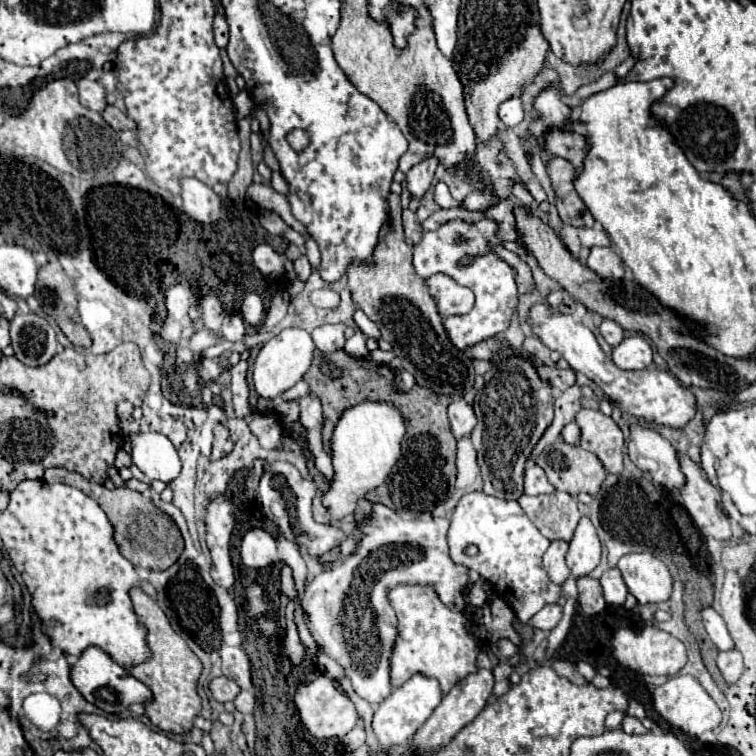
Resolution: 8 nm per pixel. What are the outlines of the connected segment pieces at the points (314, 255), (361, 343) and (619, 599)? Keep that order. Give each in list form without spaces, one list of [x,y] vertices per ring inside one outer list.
[[[306,232],[304,234],[304,244],[306,244],[306,256],[312,264],[312,268],[318,268],[318,262],[320,262],[320,252],[318,252],[318,244],[312,240],[312,236]]]
[[[356,330],[356,334],[346,340],[344,350],[346,350],[346,354],[350,354],[350,356],[354,356],[354,358],[366,358],[366,356],[368,356],[366,336],[364,336],[360,330]]]
[[[610,568],[608,572],[602,574],[600,584],[604,588],[604,598],[610,606],[622,606],[626,596],[628,596],[628,588],[622,580],[622,574],[618,568]]]

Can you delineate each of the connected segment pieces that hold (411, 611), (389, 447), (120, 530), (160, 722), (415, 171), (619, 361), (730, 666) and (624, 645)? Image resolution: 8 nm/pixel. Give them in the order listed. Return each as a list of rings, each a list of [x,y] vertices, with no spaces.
[[[398,586],[390,590],[390,602],[398,616],[398,638],[392,650],[392,686],[400,686],[416,672],[438,678],[446,694],[456,682],[478,670],[476,654],[482,644],[466,628],[466,616],[442,606],[438,594],[430,586]]]
[[[366,400],[342,414],[332,436],[332,464],[336,470],[336,480],[330,482],[330,490],[324,494],[324,506],[332,514],[332,520],[342,520],[352,514],[356,502],[366,496],[368,490],[386,480],[392,466],[400,458],[404,430],[402,414],[386,402]]]
[[[48,468],[44,480],[46,482],[62,482],[62,484],[82,490],[86,496],[92,496],[100,504],[100,508],[106,512],[106,516],[110,518],[110,522],[114,526],[114,538],[116,538],[122,554],[134,566],[140,566],[146,570],[168,570],[180,558],[180,554],[184,550],[184,538],[182,538],[178,526],[174,524],[174,520],[168,514],[158,510],[152,504],[152,500],[146,498],[144,494],[134,492],[130,488],[108,490],[102,484],[90,484],[78,472],[70,472],[64,468]]]
[[[134,588],[130,592],[136,614],[142,618],[142,624],[148,630],[148,642],[152,650],[150,662],[144,662],[142,666],[130,668],[130,674],[150,686],[154,692],[154,700],[146,704],[146,714],[164,732],[174,732],[174,734],[188,734],[194,728],[194,718],[202,712],[202,698],[196,690],[198,678],[202,672],[202,662],[198,656],[188,648],[188,644],[174,632],[170,626],[170,620],[166,614],[160,610],[156,600],[152,600],[146,592]]]
[[[430,154],[430,156],[426,156],[418,166],[414,166],[414,168],[406,174],[408,190],[410,190],[412,196],[422,198],[422,196],[426,194],[426,190],[432,186],[432,178],[434,178],[436,166],[438,166],[438,158]]]
[[[644,336],[624,338],[622,344],[614,348],[612,360],[620,370],[644,370],[652,364],[652,346]]]
[[[728,650],[728,652],[720,652],[716,658],[716,664],[726,680],[726,684],[734,684],[742,672],[744,672],[744,664],[742,664],[742,654],[738,650]]]
[[[656,624],[645,626],[637,631],[638,634],[634,630],[628,630],[626,626],[622,626],[620,632],[616,632],[612,638],[614,656],[622,666],[626,666],[628,670],[640,672],[640,674],[650,674],[650,676],[656,676],[656,674],[658,676],[674,676],[684,668],[684,664],[688,660],[686,646],[684,644],[680,646],[680,640],[676,640],[676,636],[666,630],[660,630]]]

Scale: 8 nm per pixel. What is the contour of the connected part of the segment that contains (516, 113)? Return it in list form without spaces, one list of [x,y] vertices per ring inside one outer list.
[[[508,98],[506,102],[500,104],[500,110],[498,110],[498,116],[500,120],[512,128],[512,126],[518,126],[524,118],[524,110],[522,110],[522,104],[520,104],[520,98]]]

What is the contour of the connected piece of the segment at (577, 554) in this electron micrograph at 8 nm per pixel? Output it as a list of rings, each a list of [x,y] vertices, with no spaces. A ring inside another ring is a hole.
[[[582,518],[574,538],[570,542],[570,550],[566,556],[568,568],[572,570],[574,578],[582,578],[590,574],[600,562],[600,540],[598,534],[588,518]]]

